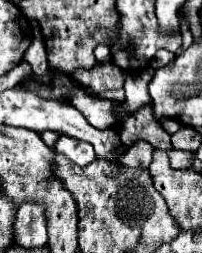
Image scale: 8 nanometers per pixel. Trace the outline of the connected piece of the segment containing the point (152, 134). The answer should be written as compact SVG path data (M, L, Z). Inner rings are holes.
M153 102L145 104L145 108L139 108L133 116L129 116L121 128L119 136L123 138L123 144L129 148L139 140L149 142L157 150L169 150L171 148L171 136L163 130L159 120L153 116Z

